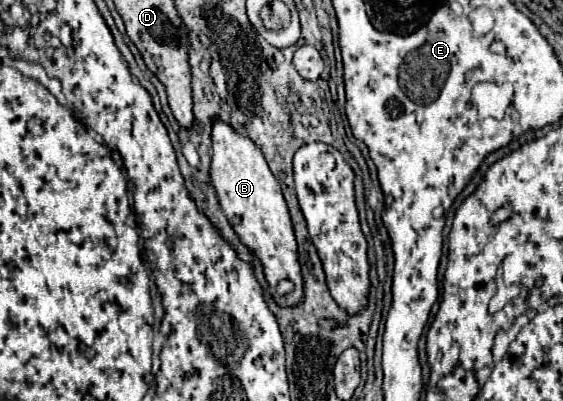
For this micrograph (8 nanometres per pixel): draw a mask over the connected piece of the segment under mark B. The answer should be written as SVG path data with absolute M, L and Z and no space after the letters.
M213 119L211 123L211 185L223 207L235 233L263 263L267 281L293 281L293 291L287 295L275 295L275 301L285 307L293 307L303 299L303 279L297 261L297 243L289 217L287 203L281 187L273 177L261 149L247 137L237 133L229 123Z

